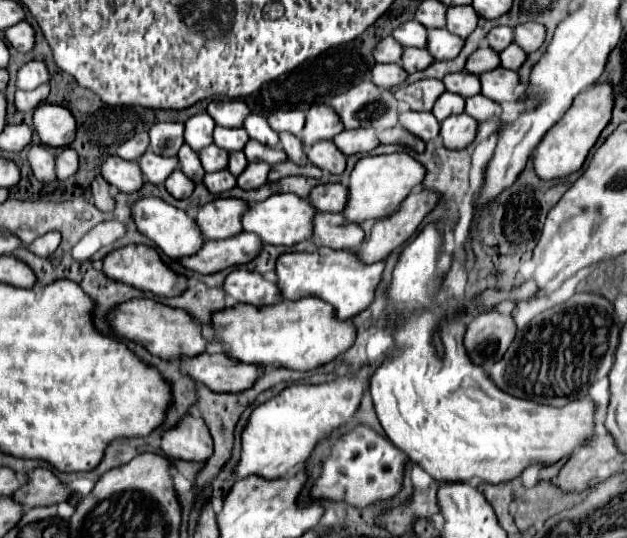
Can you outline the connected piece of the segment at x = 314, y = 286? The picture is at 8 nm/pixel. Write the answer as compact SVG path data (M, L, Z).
M320 248L314 252L288 252L282 254L276 262L278 286L282 296L288 300L298 300L306 296L322 298L330 302L342 320L350 320L352 316L366 310L376 296L376 288L382 280L384 262L364 264L360 262L356 250L332 250Z

